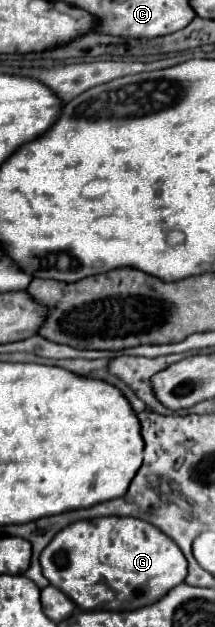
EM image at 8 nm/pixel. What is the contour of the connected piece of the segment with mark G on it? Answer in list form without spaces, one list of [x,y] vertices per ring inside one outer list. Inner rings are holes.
[[[127,516],[81,520],[63,528],[41,552],[41,568],[51,586],[57,586],[81,610],[137,610],[163,598],[187,576],[187,560],[179,546],[149,522]]]

